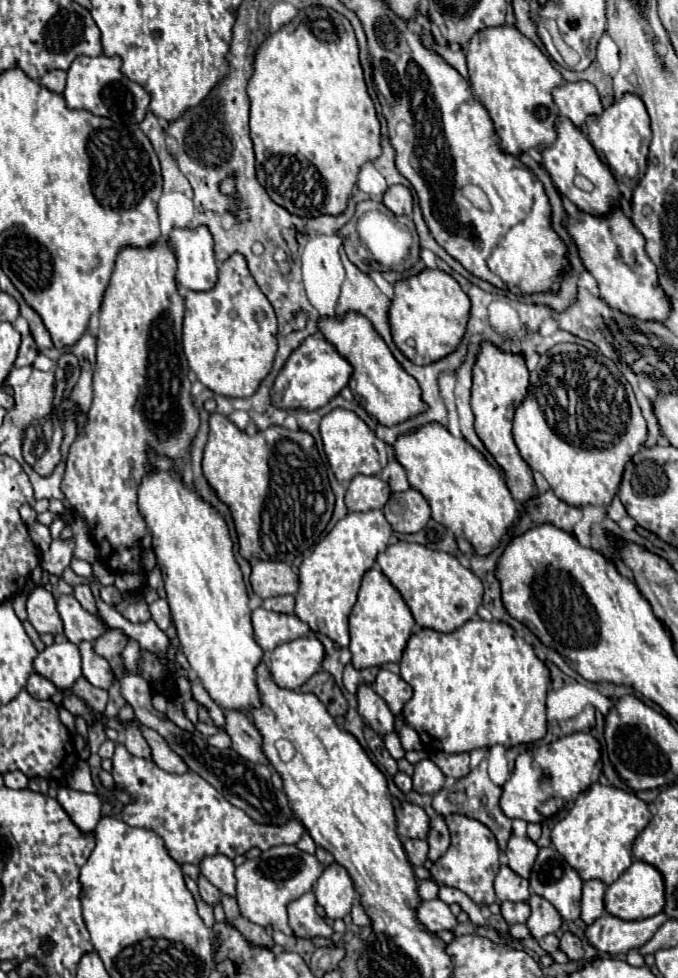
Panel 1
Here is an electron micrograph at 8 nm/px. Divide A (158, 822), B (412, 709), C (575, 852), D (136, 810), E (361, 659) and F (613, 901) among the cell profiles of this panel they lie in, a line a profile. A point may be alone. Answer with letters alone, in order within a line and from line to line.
A D
B
C
E
F

